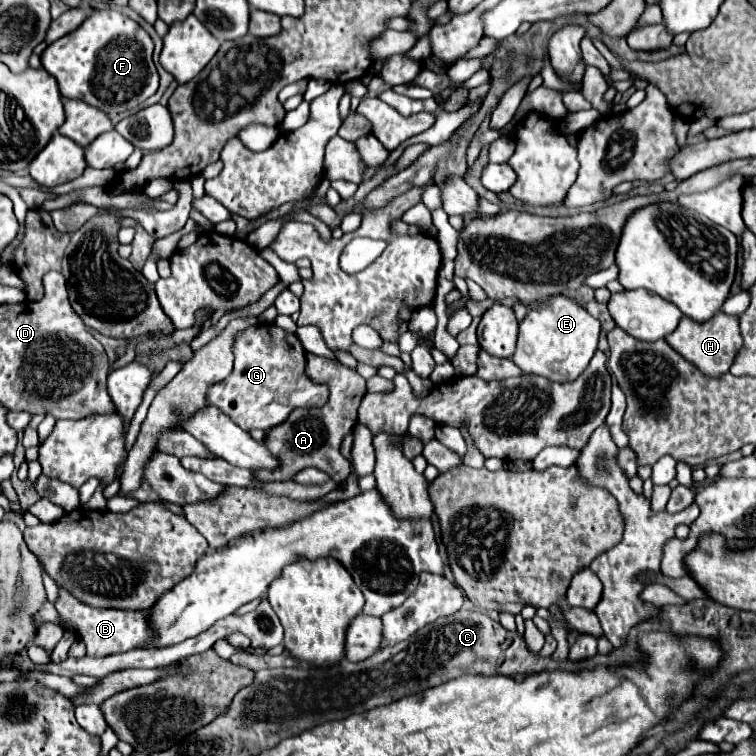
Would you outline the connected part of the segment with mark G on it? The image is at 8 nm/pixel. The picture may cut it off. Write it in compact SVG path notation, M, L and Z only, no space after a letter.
M260 323L256 327L240 331L240 335L236 335L234 339L232 349L234 349L234 371L226 379L212 383L206 391L206 397L210 405L216 405L220 411L224 411L244 431L250 429L268 431L276 423L282 423L294 407L320 407L328 401L330 395L328 385L314 383L306 373L306 351L296 333L288 333L274 323Z

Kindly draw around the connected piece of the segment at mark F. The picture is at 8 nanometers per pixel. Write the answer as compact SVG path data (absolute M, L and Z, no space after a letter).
M92 11L78 29L48 45L40 59L42 67L56 77L64 97L82 99L108 115L136 109L158 91L152 39L136 21L118 11Z

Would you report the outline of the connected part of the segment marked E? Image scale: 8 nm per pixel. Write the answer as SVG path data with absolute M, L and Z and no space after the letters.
M556 295L544 301L540 307L528 311L520 323L518 347L512 361L522 369L522 373L536 373L558 383L574 381L588 367L598 347L598 337L600 321L576 301L564 295Z

